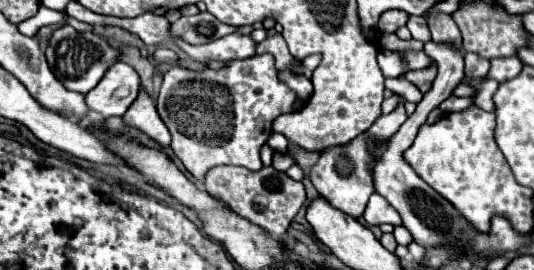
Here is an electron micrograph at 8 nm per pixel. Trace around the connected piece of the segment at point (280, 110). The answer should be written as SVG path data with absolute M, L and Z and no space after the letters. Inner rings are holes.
M251 56L245 60L227 62L219 70L187 70L183 66L171 66L161 84L157 96L157 112L171 132L171 148L181 158L185 168L203 178L207 168L219 164L245 166L249 170L261 170L261 146L271 136L273 118L293 110L297 94L277 78L273 56ZM257 106L269 108L269 114L261 114L257 120Z

